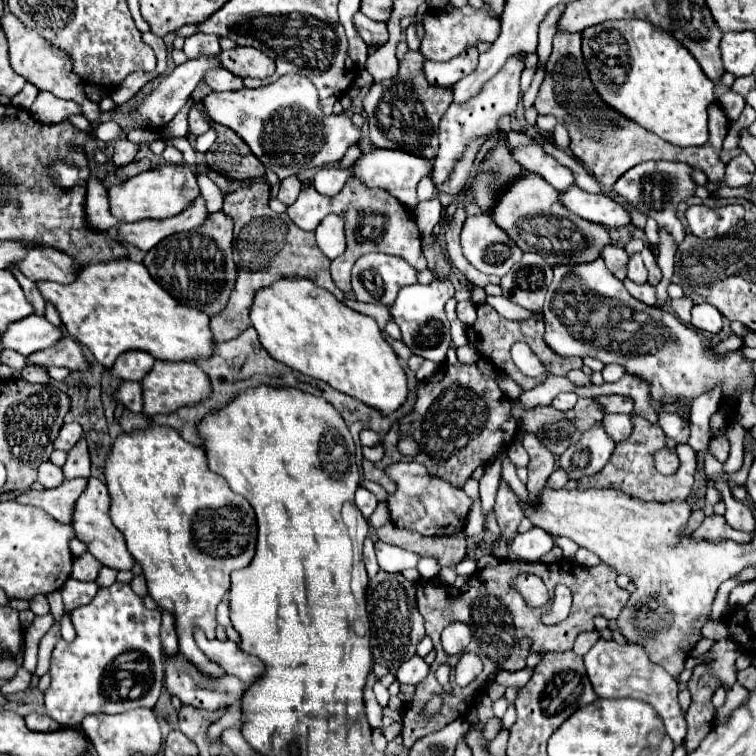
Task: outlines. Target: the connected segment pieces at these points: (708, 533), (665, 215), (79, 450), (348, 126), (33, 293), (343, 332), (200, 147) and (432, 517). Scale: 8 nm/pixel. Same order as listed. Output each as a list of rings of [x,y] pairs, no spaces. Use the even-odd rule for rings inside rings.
[[[712,515],[702,521],[702,525],[692,533],[694,539],[704,539],[704,541],[736,541],[736,543],[748,543],[754,533],[744,533],[732,529],[724,517]]]
[[[646,161],[640,163],[636,167],[632,167],[628,173],[624,173],[616,185],[614,191],[618,195],[624,195],[632,205],[636,205],[642,213],[646,213],[648,217],[654,217],[658,221],[660,227],[668,229],[672,233],[672,237],[682,243],[684,239],[684,227],[676,217],[676,207],[682,199],[692,197],[696,183],[690,179],[692,167],[684,165],[684,163],[670,163],[670,161]]]
[[[84,439],[72,447],[62,471],[64,471],[64,479],[90,477],[90,457],[88,457],[88,447]]]
[[[284,75],[278,81],[258,89],[210,93],[204,99],[204,105],[212,121],[236,131],[258,161],[266,169],[274,171],[280,181],[290,175],[298,175],[304,169],[338,163],[346,149],[350,145],[358,145],[362,139],[360,129],[348,115],[322,115],[316,87],[308,81],[308,77],[300,75]]]
[[[12,267],[10,271],[12,271],[12,275],[16,277],[16,281],[20,283],[20,287],[22,287],[22,291],[24,291],[26,299],[34,305],[36,315],[44,315],[44,297],[40,295],[40,291],[38,291],[36,283],[34,283],[34,281],[30,281],[28,277],[24,277],[24,275],[20,273],[20,269],[16,269],[16,267]]]
[[[296,277],[296,281],[278,279],[274,285],[260,289],[256,293],[256,299],[254,299],[254,305],[250,311],[250,319],[252,319],[254,329],[258,331],[262,347],[270,353],[270,357],[288,365],[290,369],[332,385],[332,389],[336,389],[344,395],[350,395],[350,397],[362,401],[364,405],[380,411],[382,417],[392,415],[406,403],[406,399],[408,399],[406,373],[404,373],[402,365],[398,363],[394,349],[384,341],[382,331],[376,325],[376,321],[368,315],[352,311],[350,307],[346,307],[340,301],[336,301],[336,297],[332,293],[316,287],[310,279],[304,279],[304,277]]]
[[[210,129],[208,133],[204,133],[204,135],[200,135],[200,137],[196,139],[194,149],[196,149],[196,151],[200,151],[200,153],[206,153],[214,141],[216,141],[216,131],[214,131],[214,129]]]
[[[394,463],[386,469],[388,477],[396,481],[396,491],[388,495],[388,509],[392,523],[396,527],[418,531],[420,535],[454,535],[460,533],[466,525],[466,517],[472,505],[472,499],[458,487],[450,485],[444,479],[428,475],[426,467],[420,463]]]

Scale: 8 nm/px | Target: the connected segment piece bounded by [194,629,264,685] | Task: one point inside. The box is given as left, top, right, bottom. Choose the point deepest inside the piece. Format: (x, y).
(247, 668)

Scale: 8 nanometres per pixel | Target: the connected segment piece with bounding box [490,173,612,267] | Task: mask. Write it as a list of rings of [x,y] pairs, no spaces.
[[[526,173],[518,181],[510,185],[508,191],[500,195],[496,201],[494,211],[490,213],[492,219],[520,245],[524,253],[540,253],[550,267],[556,265],[580,265],[588,261],[596,261],[600,257],[604,245],[610,245],[612,239],[608,231],[602,225],[590,223],[586,219],[576,217],[574,213],[568,213],[564,205],[558,205],[558,191],[552,189],[542,177],[534,173]]]

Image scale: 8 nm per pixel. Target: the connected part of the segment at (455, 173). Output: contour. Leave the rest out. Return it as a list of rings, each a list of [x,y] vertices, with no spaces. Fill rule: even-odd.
[[[464,151],[464,157],[454,165],[448,181],[440,183],[438,189],[444,191],[444,193],[450,193],[450,195],[456,195],[460,189],[466,187],[466,181],[472,173],[472,165],[474,165],[474,159],[476,159],[476,153],[472,151]]]

